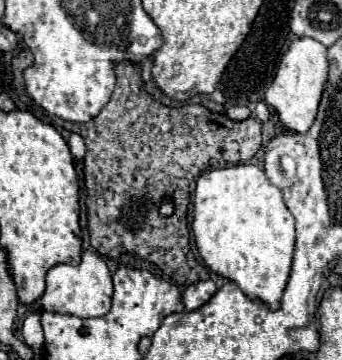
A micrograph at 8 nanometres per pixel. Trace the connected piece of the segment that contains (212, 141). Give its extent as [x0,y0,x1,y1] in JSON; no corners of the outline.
[63,60,261,286]

